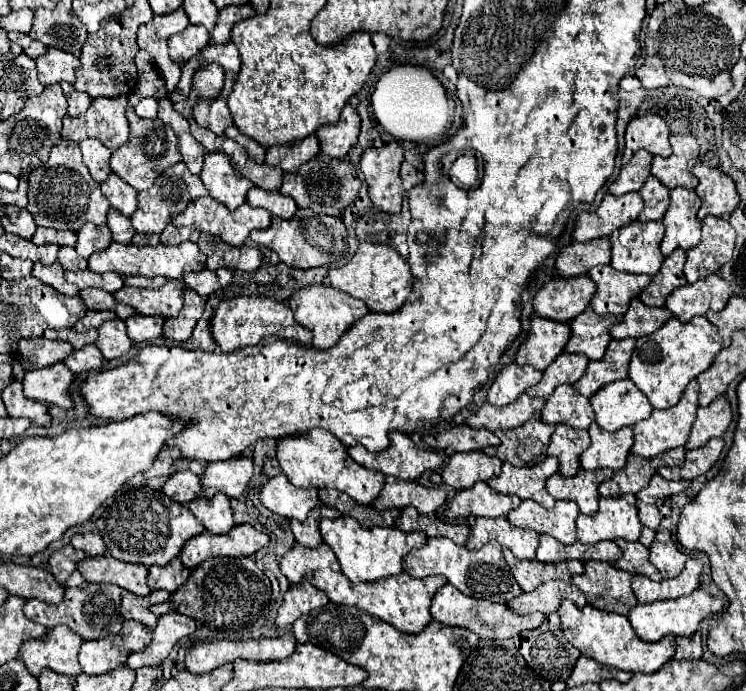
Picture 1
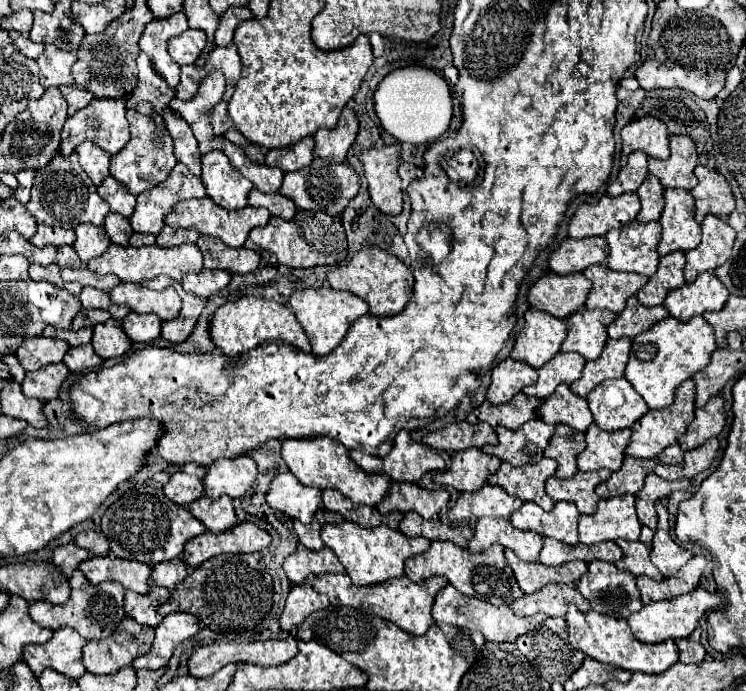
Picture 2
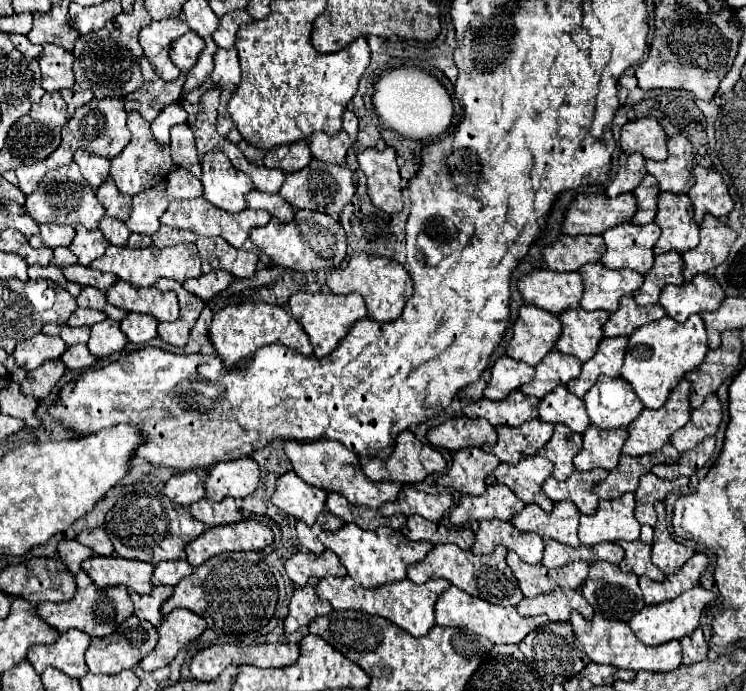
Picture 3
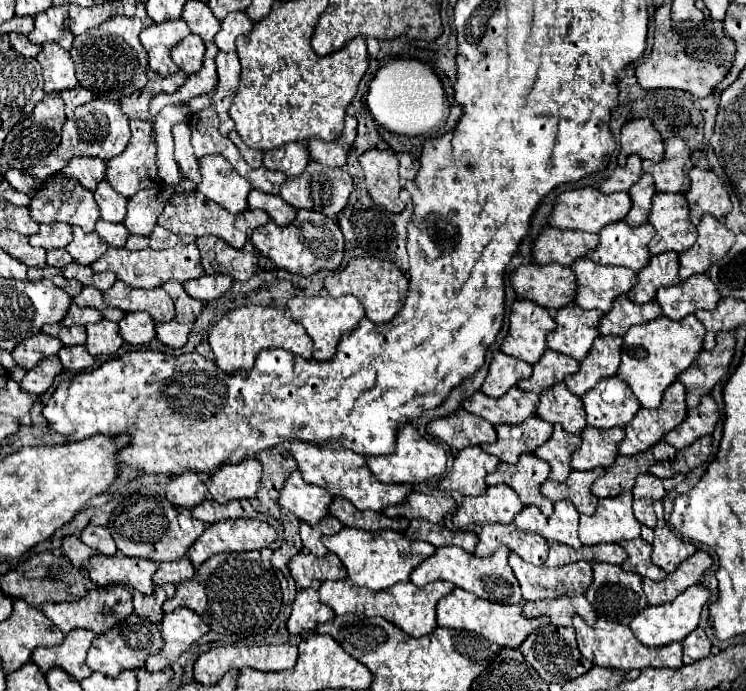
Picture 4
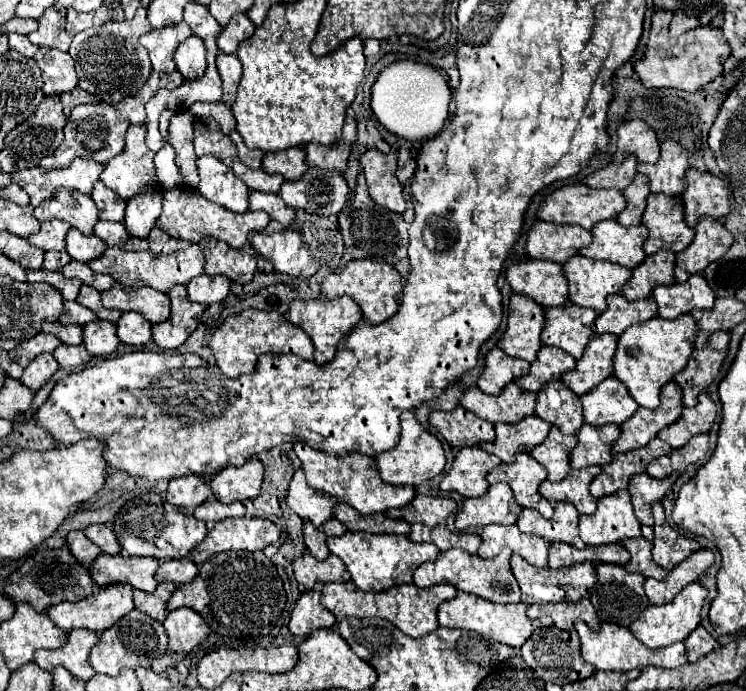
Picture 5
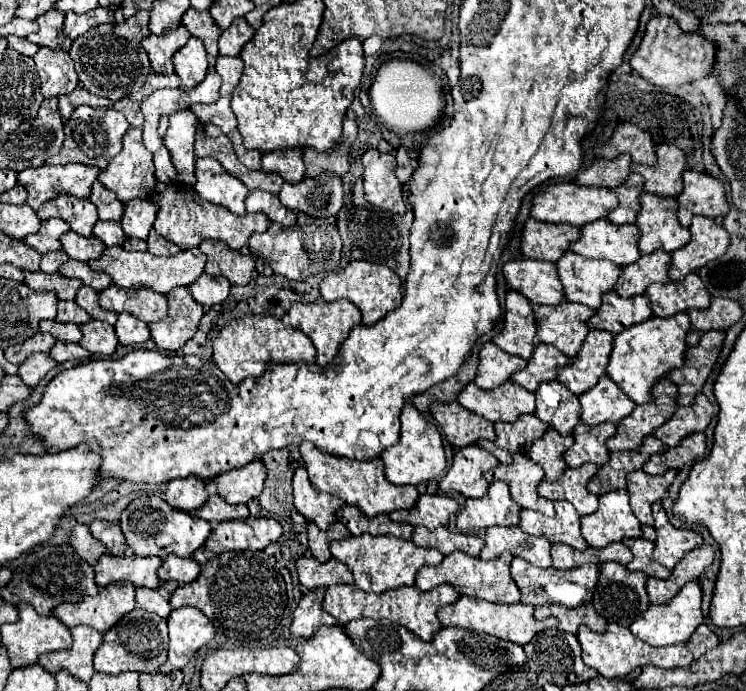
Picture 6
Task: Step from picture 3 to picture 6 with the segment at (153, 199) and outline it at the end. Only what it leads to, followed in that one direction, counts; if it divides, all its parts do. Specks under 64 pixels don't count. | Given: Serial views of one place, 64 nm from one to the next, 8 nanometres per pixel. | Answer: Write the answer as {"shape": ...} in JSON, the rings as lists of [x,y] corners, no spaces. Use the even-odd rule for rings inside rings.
{"shape":[[[134,198],[130,202],[126,202],[126,210],[124,210],[124,218],[122,218],[122,230],[126,232],[126,236],[130,238],[138,238],[138,240],[146,240],[148,232],[154,224],[158,212],[158,204],[146,198]]]}

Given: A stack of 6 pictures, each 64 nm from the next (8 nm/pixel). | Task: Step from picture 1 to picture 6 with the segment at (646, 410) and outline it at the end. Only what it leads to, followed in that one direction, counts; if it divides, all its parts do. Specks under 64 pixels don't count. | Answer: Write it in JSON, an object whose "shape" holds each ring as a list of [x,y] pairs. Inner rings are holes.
{"shape":[[[602,376],[600,382],[580,396],[582,422],[596,426],[602,422],[618,424],[622,418],[632,414],[636,404],[608,378]]]}

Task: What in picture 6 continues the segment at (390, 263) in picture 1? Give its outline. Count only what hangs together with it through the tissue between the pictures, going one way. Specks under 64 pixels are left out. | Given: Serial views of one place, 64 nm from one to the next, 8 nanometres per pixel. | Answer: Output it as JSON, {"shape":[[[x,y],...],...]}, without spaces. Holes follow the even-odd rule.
{"shape":[[[352,260],[342,272],[332,272],[320,282],[320,294],[326,302],[334,302],[340,298],[352,300],[362,312],[362,324],[370,326],[400,306],[402,280],[398,278],[398,274],[392,268],[388,268],[384,264],[372,264],[366,260]]]}

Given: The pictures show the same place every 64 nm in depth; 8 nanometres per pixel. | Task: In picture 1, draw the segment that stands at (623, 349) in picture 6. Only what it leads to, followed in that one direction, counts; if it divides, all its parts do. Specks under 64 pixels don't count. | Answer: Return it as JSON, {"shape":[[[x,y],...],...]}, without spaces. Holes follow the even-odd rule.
{"shape":[[[694,316],[690,322],[670,318],[658,332],[636,340],[630,362],[630,380],[648,396],[654,408],[672,408],[678,404],[688,382],[708,370],[720,350],[722,338],[706,316]]]}

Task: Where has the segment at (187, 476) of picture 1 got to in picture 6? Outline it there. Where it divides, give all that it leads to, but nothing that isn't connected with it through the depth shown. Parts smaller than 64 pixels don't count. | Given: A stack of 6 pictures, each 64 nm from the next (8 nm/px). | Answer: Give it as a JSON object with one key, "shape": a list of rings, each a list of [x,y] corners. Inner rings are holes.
{"shape":[[[190,476],[184,480],[168,482],[164,498],[176,510],[194,512],[196,508],[200,508],[200,504],[204,504],[204,500],[208,500],[208,492],[206,492],[206,486],[202,480]]]}

